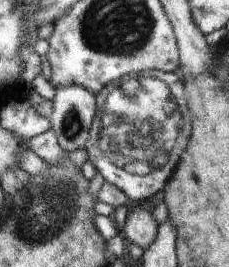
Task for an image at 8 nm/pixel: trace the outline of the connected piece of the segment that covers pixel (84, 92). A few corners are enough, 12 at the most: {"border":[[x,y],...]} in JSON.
{"border":[[56,87],[49,117],[66,152],[85,147],[95,95]]}

